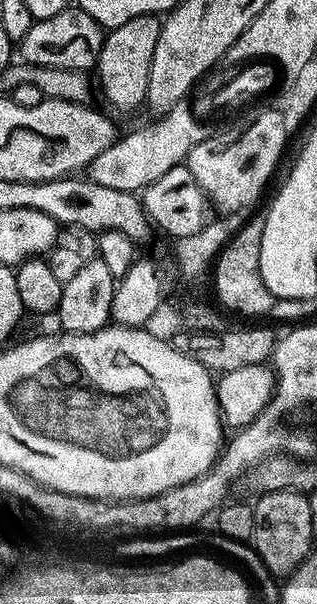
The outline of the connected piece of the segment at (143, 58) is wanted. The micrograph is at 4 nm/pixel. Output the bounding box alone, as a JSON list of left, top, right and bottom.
[95,16,162,112]

